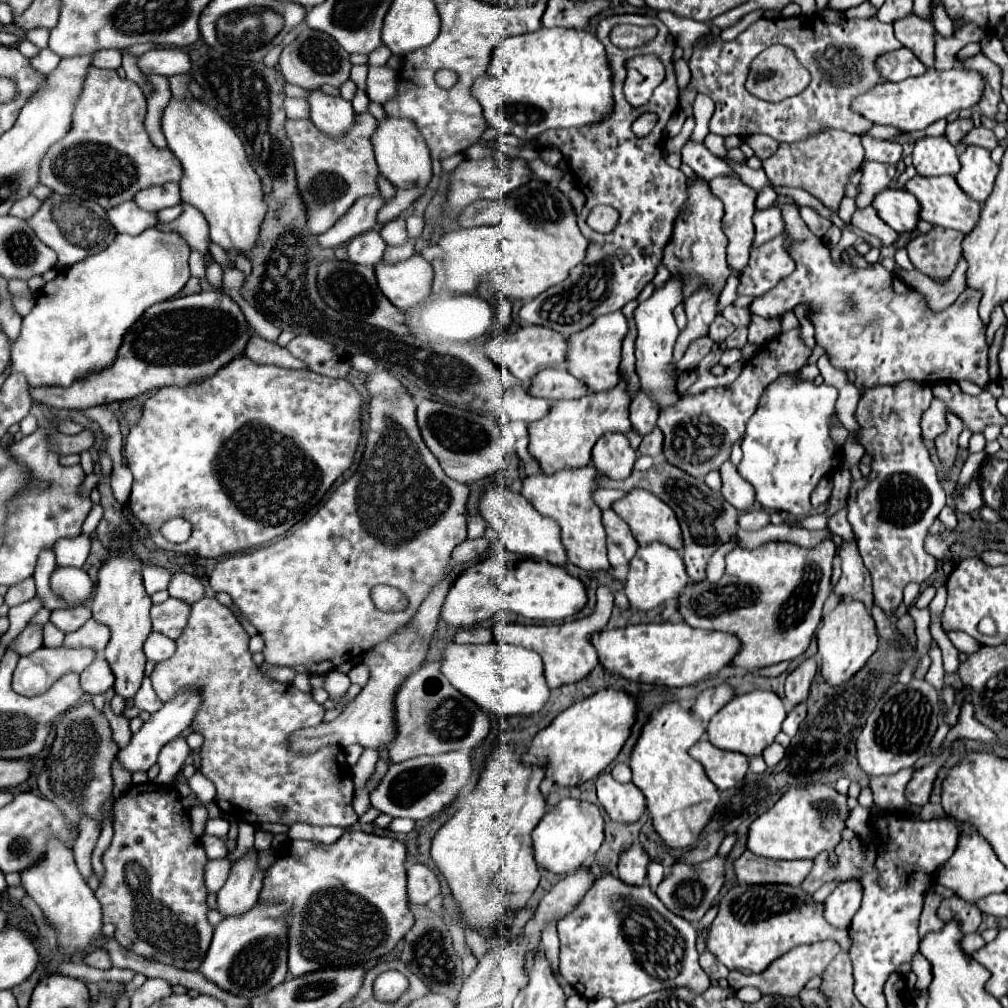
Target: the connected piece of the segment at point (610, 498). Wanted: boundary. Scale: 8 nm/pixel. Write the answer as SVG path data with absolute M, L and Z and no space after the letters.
M598 488L593 493L593 499L596 504L604 510L611 508L614 501L621 499L625 494L626 493L621 490Z

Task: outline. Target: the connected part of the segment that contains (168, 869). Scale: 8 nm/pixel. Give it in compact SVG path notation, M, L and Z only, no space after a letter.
M156 783L132 785L124 791L112 807L114 839L104 851L102 863L106 867L104 879L96 891L96 899L102 905L104 923L114 923L114 939L128 951L150 959L174 965L178 969L196 971L204 961L210 947L214 927L208 923L208 891L204 885L204 869L208 857L200 843L200 837L192 833L188 811L180 803L180 795L172 787L160 787Z

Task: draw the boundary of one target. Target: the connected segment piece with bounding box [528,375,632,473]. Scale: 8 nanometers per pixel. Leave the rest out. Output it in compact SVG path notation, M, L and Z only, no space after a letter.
M620 375L620 383L612 391L588 393L572 401L552 401L548 415L528 425L530 455L540 461L540 469L544 473L586 467L590 463L590 451L600 435L608 431L630 433L632 429L628 419L630 401L632 397L628 393L628 381L622 375Z

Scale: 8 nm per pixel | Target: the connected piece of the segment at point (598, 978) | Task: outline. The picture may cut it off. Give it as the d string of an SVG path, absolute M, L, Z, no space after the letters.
M600 875L600 879L592 885L592 891L588 891L588 895L582 899L580 907L576 907L568 919L558 923L558 937L560 973L588 1001L610 997L616 1005L622 1005L662 989L686 987L688 991L700 995L710 987L710 977L698 963L694 925L668 911L648 885L624 887L620 879L612 875Z

